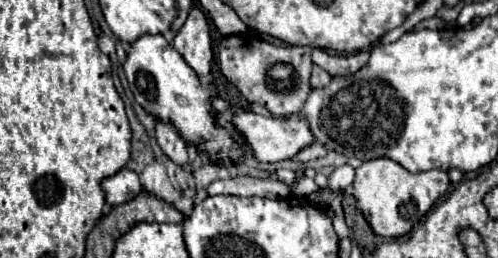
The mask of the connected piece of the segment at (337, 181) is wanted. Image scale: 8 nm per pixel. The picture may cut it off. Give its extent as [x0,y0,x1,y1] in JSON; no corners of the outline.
[327,165,355,191]

